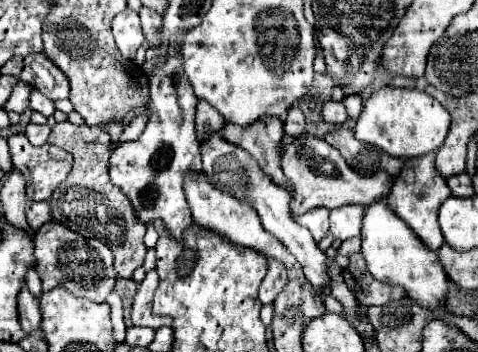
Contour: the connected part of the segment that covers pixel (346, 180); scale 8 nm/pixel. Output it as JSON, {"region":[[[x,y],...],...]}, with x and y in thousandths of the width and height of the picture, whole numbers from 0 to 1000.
{"region":[[[649,378],[632,384],[632,395],[615,395],[603,406],[590,406],[590,486],[594,503],[607,514],[607,599],[615,605],[640,605],[657,588],[715,588],[715,582],[770,582],[816,543],[816,497],[787,491],[774,503],[757,503],[745,486],[736,486],[724,457],[715,452],[711,429],[682,406],[669,389],[657,389]]]}

